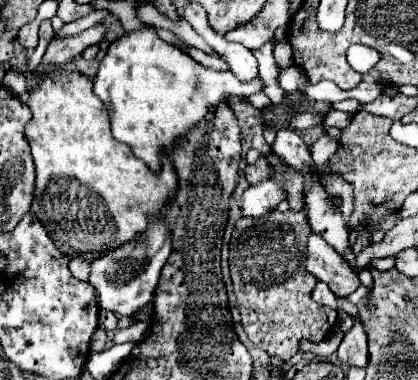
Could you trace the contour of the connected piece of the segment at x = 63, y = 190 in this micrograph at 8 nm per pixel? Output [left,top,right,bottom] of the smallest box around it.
[26,66,178,262]

